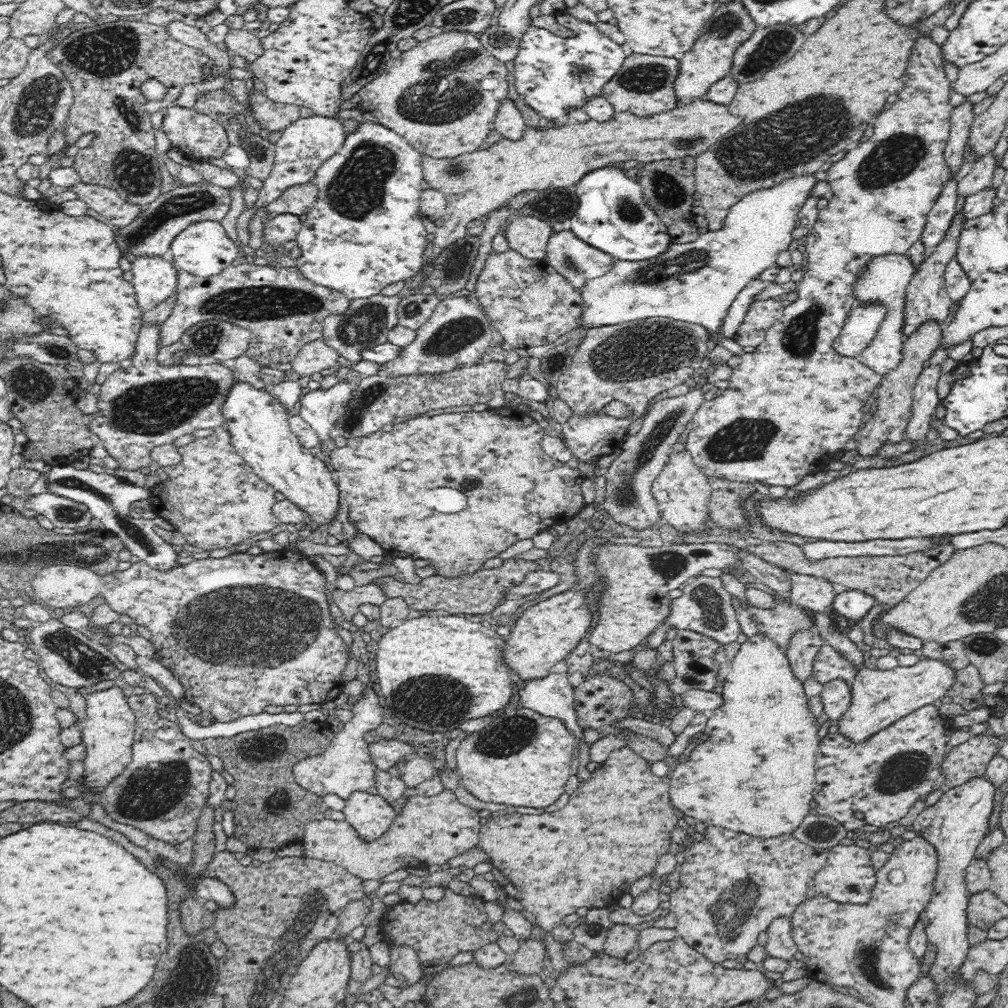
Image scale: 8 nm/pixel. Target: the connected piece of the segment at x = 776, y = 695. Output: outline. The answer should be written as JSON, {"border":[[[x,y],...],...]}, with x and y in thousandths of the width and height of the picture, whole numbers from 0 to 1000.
{"border":[[[751,629],[742,632],[742,635],[735,640],[730,651],[724,656],[725,668],[721,670],[717,677],[717,697],[714,702],[702,707],[702,715],[699,720],[699,727],[702,728],[702,734],[694,737],[686,745],[684,754],[680,757],[667,760],[663,768],[664,784],[663,790],[667,794],[667,800],[679,806],[679,810],[690,812],[694,813],[700,821],[707,819],[716,819],[728,825],[738,825],[744,829],[754,829],[754,831],[766,831],[766,829],[774,829],[774,827],[786,828],[794,819],[797,812],[804,805],[804,795],[807,794],[807,786],[809,782],[809,754],[811,746],[813,742],[812,735],[811,712],[804,707],[802,700],[804,695],[800,694],[796,678],[788,672],[788,668],[784,666],[784,658],[778,647],[774,646],[774,642],[768,636],[762,634],[760,630]]]}

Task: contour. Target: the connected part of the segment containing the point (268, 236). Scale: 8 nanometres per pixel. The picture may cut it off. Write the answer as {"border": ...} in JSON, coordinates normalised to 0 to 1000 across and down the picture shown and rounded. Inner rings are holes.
{"border":[[[290,212],[273,213],[262,219],[261,238],[267,244],[281,244],[292,239],[299,228],[297,214]]]}

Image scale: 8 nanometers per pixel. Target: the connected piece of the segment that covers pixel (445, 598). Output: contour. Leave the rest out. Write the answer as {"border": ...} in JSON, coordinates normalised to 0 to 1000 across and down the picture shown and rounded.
{"border":[[[502,555],[495,563],[475,565],[467,570],[457,570],[451,573],[441,573],[436,570],[419,574],[416,579],[403,579],[396,572],[379,571],[368,579],[375,580],[383,594],[399,593],[403,595],[406,603],[414,606],[440,605],[445,610],[461,610],[463,612],[473,609],[483,609],[488,614],[488,607],[500,593],[505,593],[503,587],[522,575],[522,569],[535,566],[532,557]]]}

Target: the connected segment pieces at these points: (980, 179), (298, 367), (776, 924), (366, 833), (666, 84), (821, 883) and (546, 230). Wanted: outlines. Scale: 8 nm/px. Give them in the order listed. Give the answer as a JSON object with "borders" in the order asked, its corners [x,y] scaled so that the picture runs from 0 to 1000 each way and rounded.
{"borders":[[[[984,152],[970,157],[965,163],[963,171],[948,180],[948,194],[958,196],[977,187],[982,187],[987,168],[986,163],[988,163],[988,159],[986,159]]],[[[319,335],[303,341],[289,357],[289,367],[299,373],[308,373],[329,365],[335,359],[336,349],[325,343]]],[[[785,910],[768,913],[760,923],[762,935],[759,938],[759,950],[766,949],[782,954],[791,944],[790,937],[785,929]]],[[[357,785],[350,786],[342,794],[340,808],[341,814],[361,835],[376,832],[393,812],[393,806],[381,792]]],[[[628,53],[626,56],[621,57],[618,67],[599,85],[598,97],[610,107],[611,112],[623,110],[627,114],[631,114],[631,116],[639,117],[666,110],[672,106],[668,82],[672,77],[671,75],[673,75],[673,63],[674,58]]],[[[836,835],[821,842],[819,857],[809,867],[810,887],[821,890],[831,897],[859,898],[864,892],[864,883],[870,874],[869,863],[863,854],[865,844]]],[[[509,214],[501,225],[506,247],[525,257],[539,257],[549,229],[546,222],[533,215]]]]}

